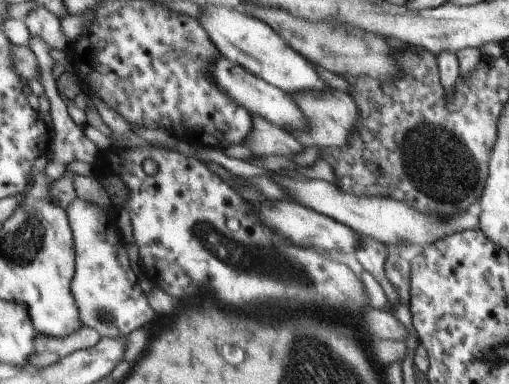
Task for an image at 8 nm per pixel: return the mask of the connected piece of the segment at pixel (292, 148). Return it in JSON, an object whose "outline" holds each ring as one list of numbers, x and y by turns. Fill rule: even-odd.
{"outline":[[253,114,255,128,246,139,246,146,254,152,266,156,266,154,280,154,280,156,292,156,300,154,304,146,288,134,284,128,272,124,265,116]]}

